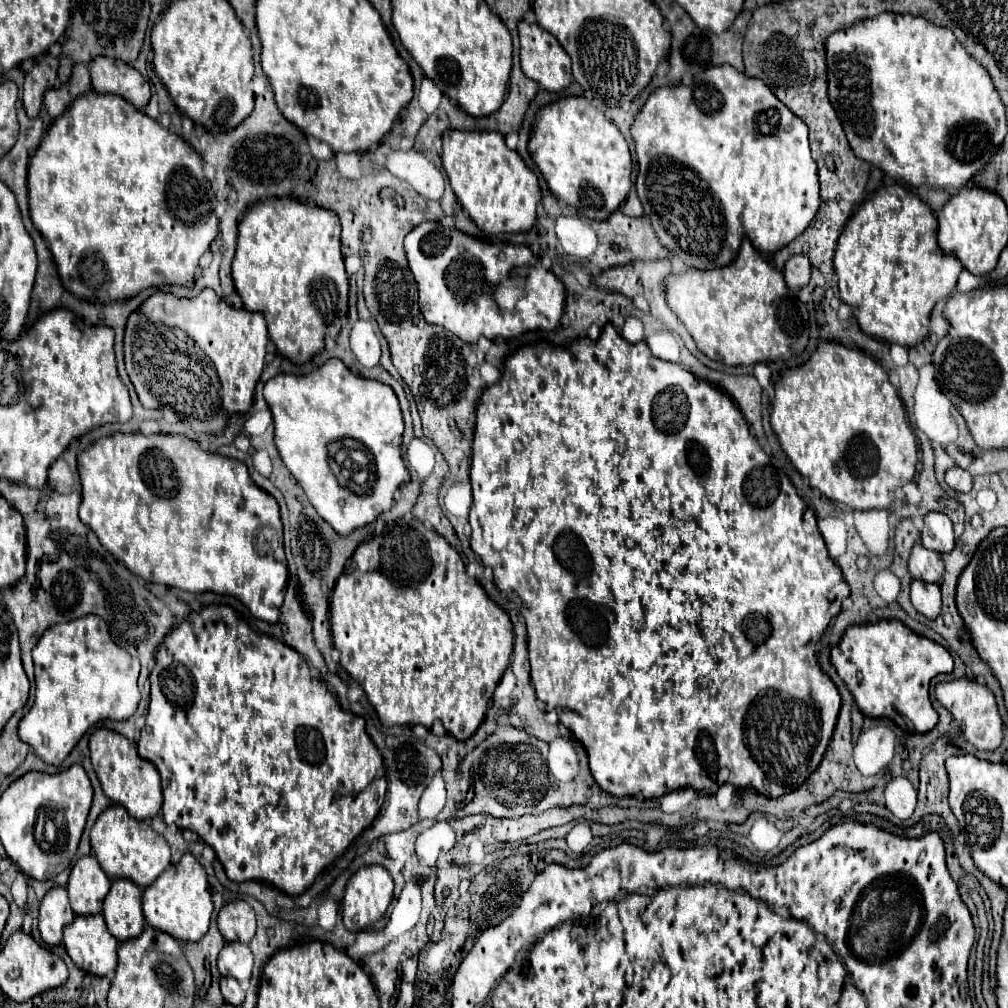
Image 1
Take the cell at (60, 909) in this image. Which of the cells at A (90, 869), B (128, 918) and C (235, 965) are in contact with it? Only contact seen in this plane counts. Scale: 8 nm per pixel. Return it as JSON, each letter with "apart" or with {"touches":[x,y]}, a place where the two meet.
{"A":{"touches":[69,902]},"B":"apart","C":"apart"}

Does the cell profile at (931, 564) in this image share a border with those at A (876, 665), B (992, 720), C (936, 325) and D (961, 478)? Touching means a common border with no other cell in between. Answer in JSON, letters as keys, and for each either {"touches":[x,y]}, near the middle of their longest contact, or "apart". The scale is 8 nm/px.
{"A":"apart","B":"apart","C":"apart","D":"apart"}

